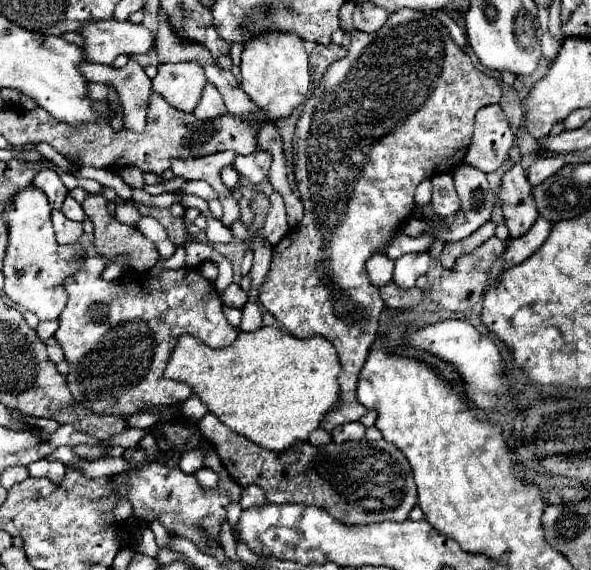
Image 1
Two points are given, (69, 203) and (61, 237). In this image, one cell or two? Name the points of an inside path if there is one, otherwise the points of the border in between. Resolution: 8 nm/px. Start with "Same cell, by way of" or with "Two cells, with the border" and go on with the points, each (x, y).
Two cells, with the border (61, 209), (62, 213), (68, 219), (82, 223)

